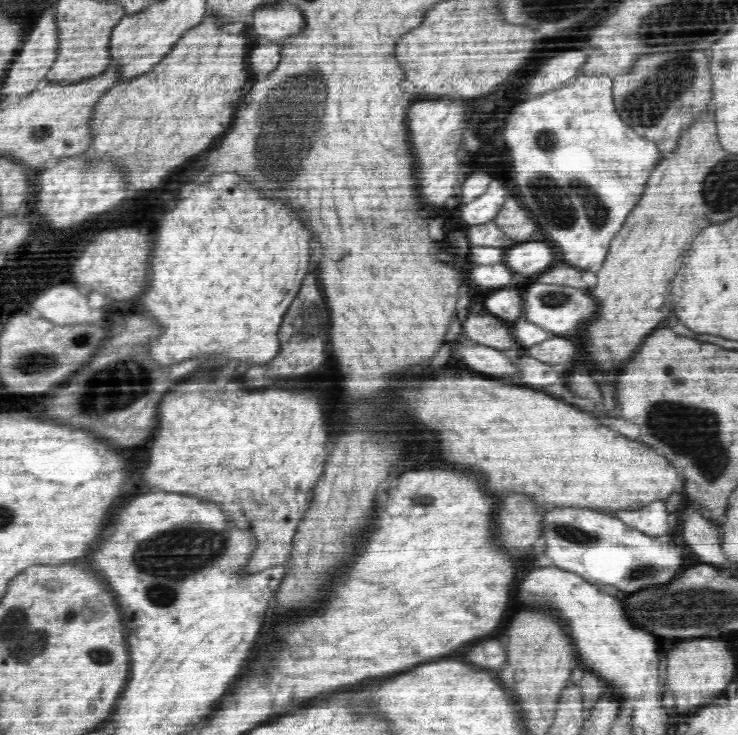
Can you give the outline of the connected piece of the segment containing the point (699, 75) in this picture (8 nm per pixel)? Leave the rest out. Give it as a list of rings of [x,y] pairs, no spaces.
[[[682,50],[665,53],[649,54],[638,57],[630,72],[614,77],[614,102],[618,102],[618,112],[622,114],[624,122],[636,130],[642,138],[650,140],[659,147],[662,154],[678,148],[680,136],[703,113],[712,98],[712,74],[710,74],[708,51]]]

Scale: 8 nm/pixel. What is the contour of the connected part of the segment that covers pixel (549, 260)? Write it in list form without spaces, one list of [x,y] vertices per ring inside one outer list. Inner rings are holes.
[[[526,242],[510,248],[502,263],[515,273],[532,276],[534,272],[548,270],[556,262],[556,258],[559,256],[548,242]]]

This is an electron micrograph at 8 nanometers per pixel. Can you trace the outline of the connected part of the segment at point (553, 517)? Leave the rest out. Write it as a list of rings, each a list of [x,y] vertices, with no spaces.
[[[545,508],[542,537],[546,539],[545,553],[558,569],[569,570],[587,581],[612,584],[627,593],[654,590],[668,585],[684,570],[686,548],[660,542],[654,535],[626,525],[613,514],[576,508]]]

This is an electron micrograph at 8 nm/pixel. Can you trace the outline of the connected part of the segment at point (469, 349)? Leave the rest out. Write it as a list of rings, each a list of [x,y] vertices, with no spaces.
[[[458,344],[456,352],[454,352],[456,360],[464,362],[466,366],[470,366],[476,372],[484,372],[484,374],[492,374],[502,382],[518,382],[518,373],[512,360],[494,348],[488,346],[466,346],[466,344]]]

